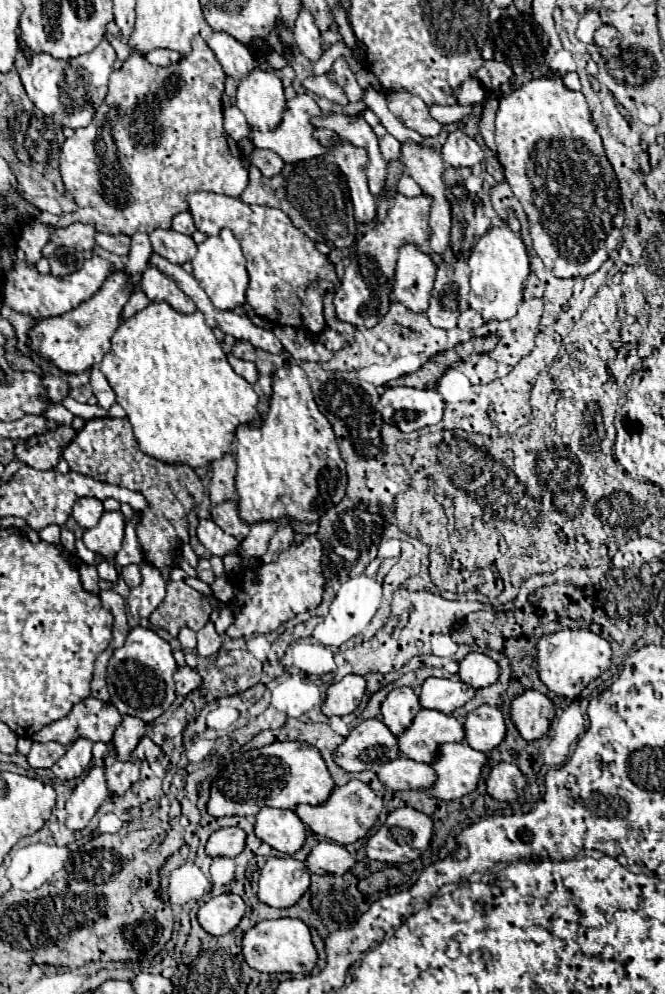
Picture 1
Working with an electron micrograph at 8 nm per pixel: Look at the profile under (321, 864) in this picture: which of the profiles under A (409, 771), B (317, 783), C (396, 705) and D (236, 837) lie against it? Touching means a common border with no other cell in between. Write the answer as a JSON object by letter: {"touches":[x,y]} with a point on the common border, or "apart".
{"A":"apart","B":"apart","C":"apart","D":"apart"}

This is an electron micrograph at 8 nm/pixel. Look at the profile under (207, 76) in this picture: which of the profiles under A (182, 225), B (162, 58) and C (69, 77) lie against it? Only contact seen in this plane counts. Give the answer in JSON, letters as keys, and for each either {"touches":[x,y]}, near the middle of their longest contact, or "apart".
{"A":{"touches":[175,215]},"B":{"touches":[161,65]},"C":{"touches":[99,105]}}

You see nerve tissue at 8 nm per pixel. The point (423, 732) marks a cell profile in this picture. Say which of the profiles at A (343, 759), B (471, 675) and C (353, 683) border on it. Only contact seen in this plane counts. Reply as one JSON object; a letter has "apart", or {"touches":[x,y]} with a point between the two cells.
{"A":{"touches":[398,746]},"B":"apart","C":"apart"}

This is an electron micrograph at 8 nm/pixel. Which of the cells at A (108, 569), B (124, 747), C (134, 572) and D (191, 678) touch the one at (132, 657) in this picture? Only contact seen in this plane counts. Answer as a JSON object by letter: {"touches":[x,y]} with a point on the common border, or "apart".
{"A":"apart","B":{"touches":[138,717]},"C":"apart","D":{"touches":[174,680]}}

